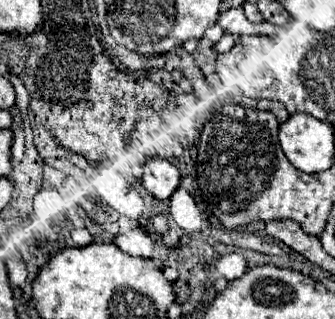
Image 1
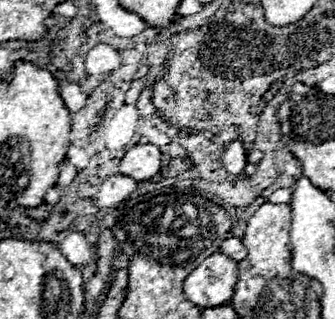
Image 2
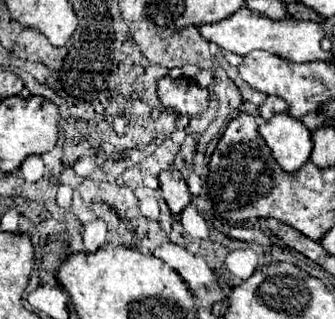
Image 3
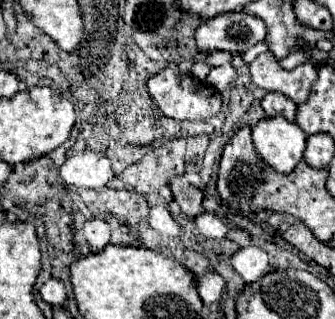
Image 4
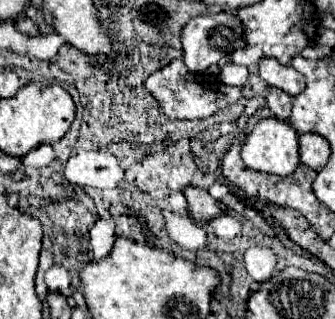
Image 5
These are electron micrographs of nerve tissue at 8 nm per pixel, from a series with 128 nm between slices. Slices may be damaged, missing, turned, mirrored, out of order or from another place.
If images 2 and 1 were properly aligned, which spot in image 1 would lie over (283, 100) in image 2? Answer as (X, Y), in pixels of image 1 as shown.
(129, 37)

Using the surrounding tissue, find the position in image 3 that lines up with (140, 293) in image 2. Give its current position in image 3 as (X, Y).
(291, 216)

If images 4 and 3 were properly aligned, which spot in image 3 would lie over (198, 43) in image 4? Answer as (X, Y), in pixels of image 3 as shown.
(196, 43)

